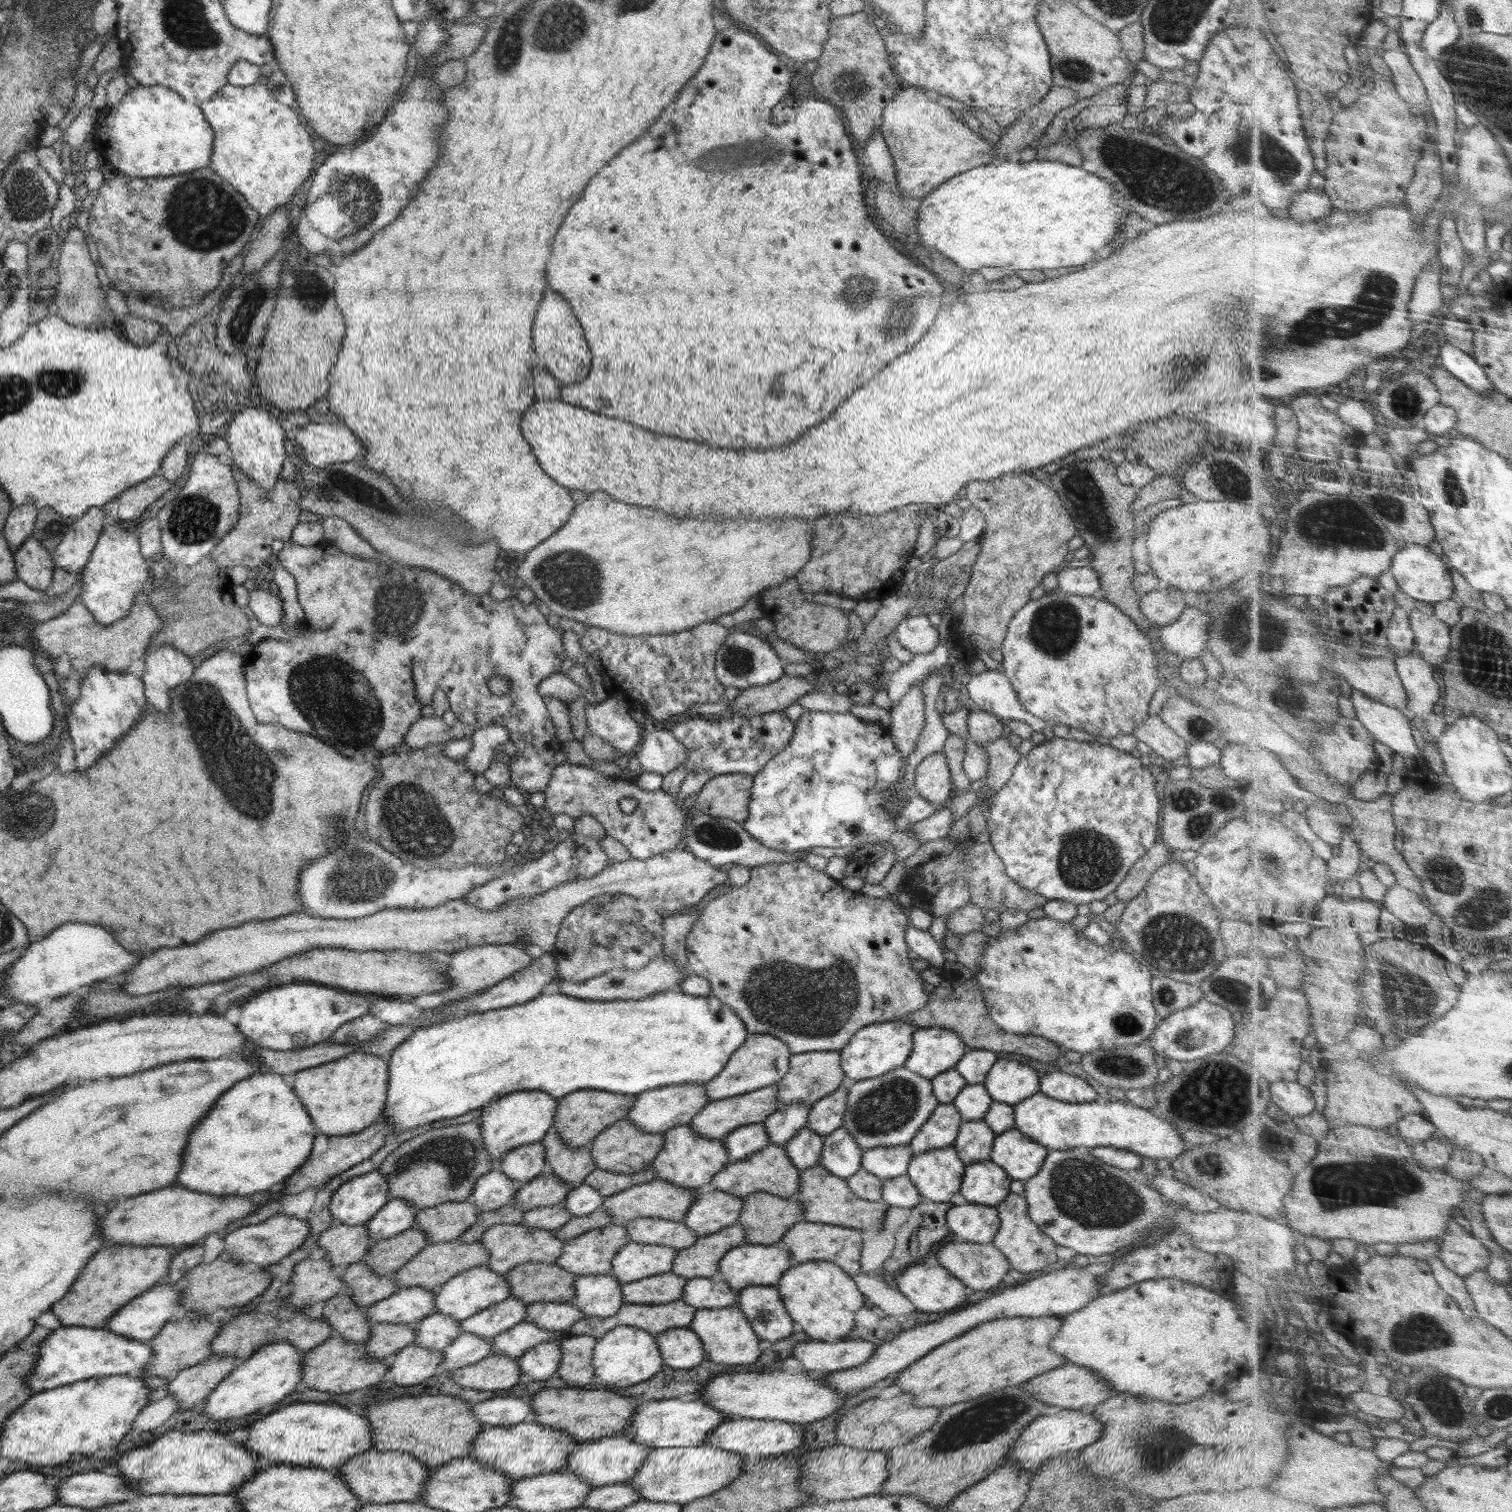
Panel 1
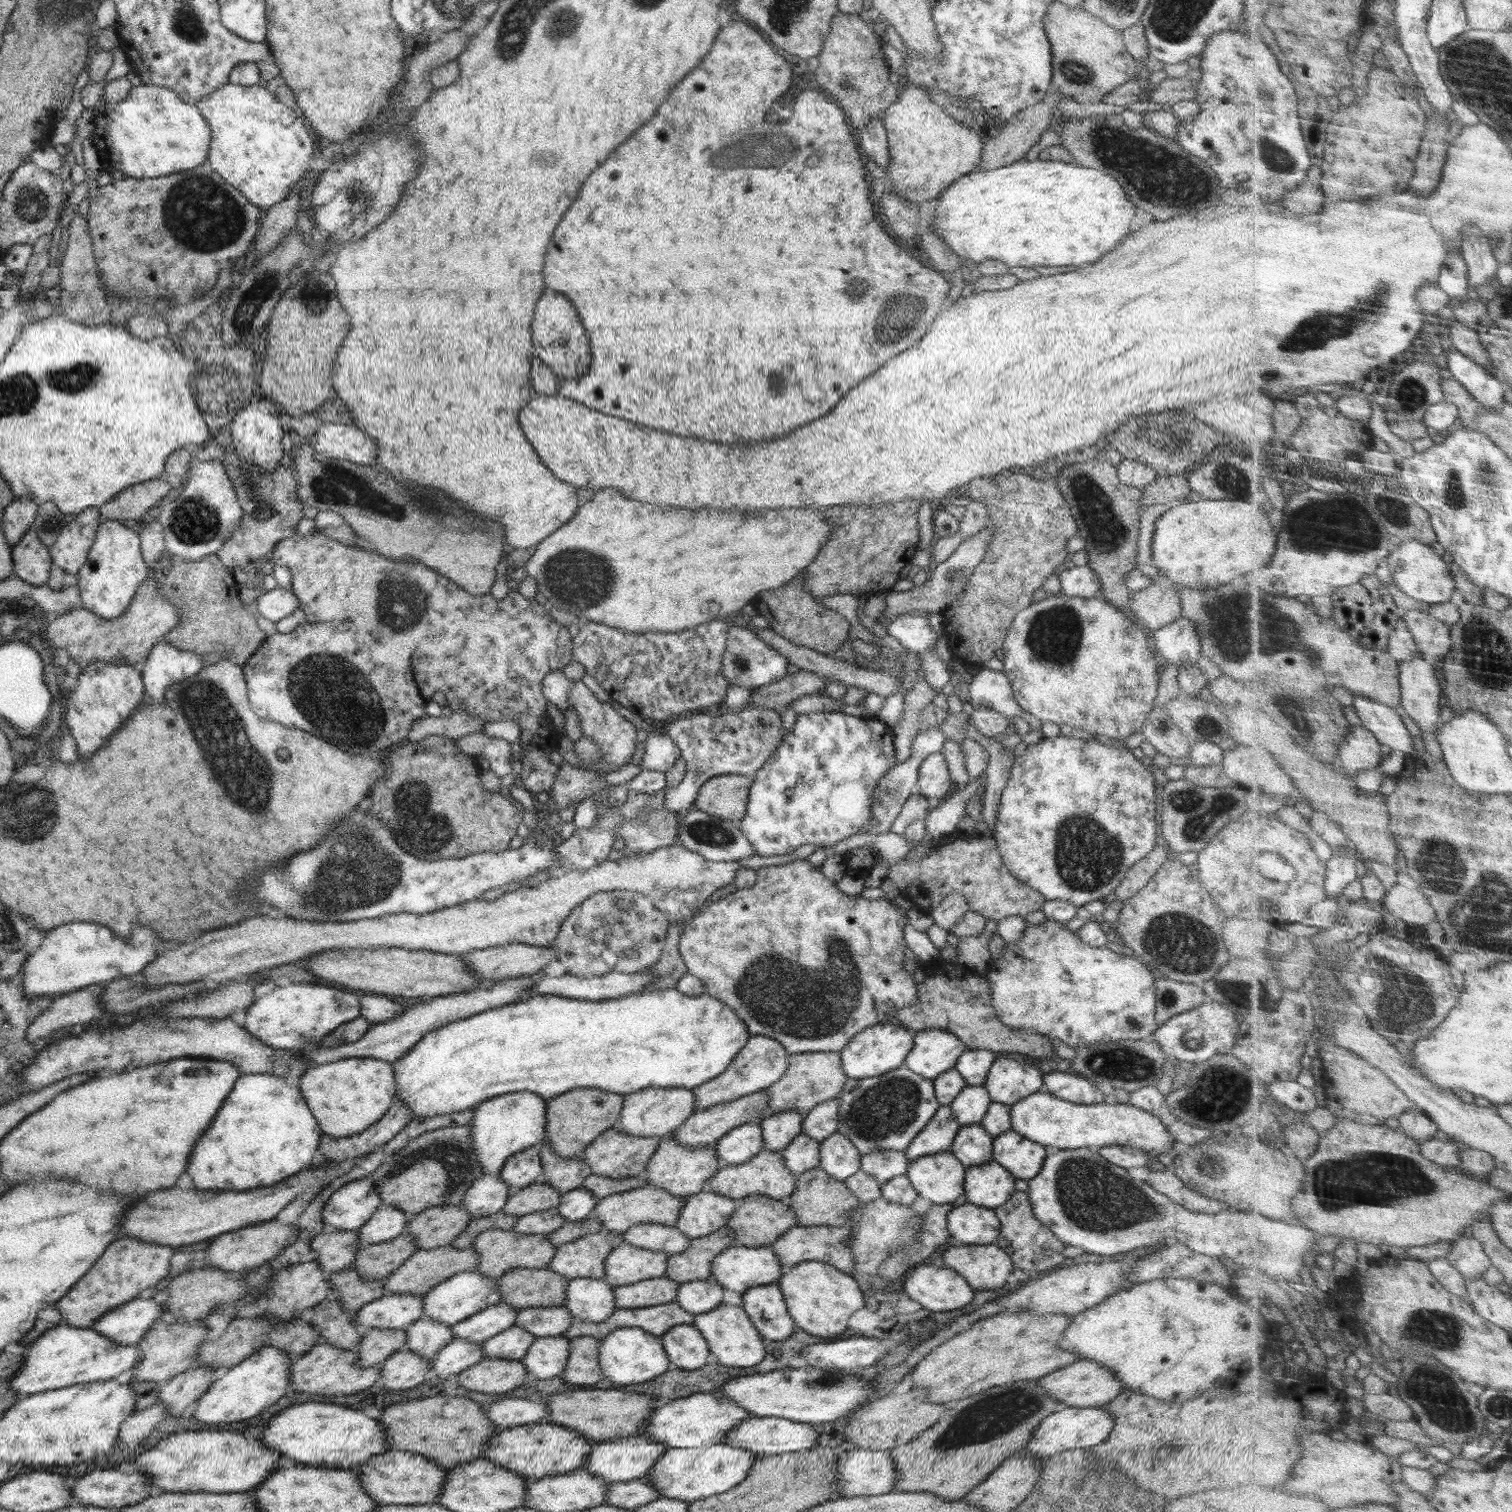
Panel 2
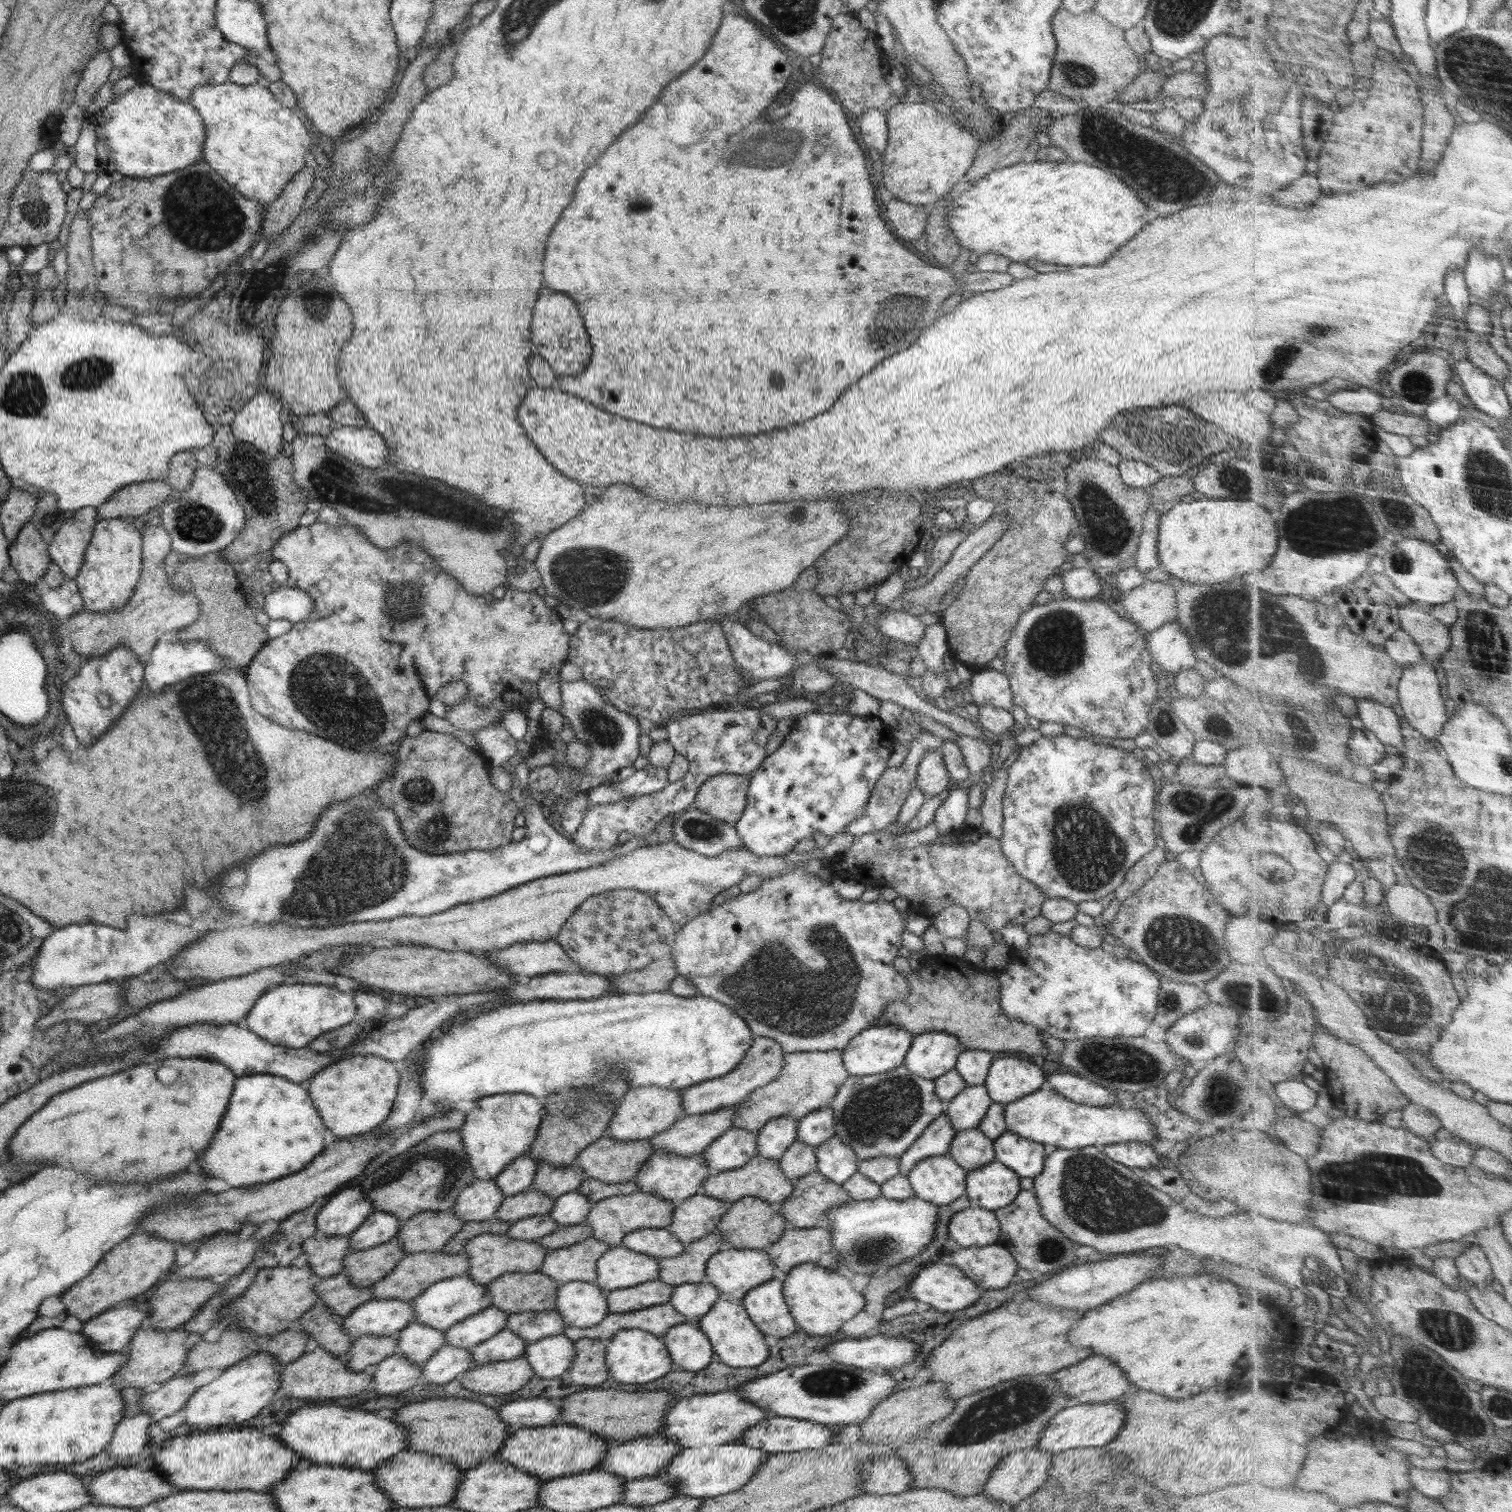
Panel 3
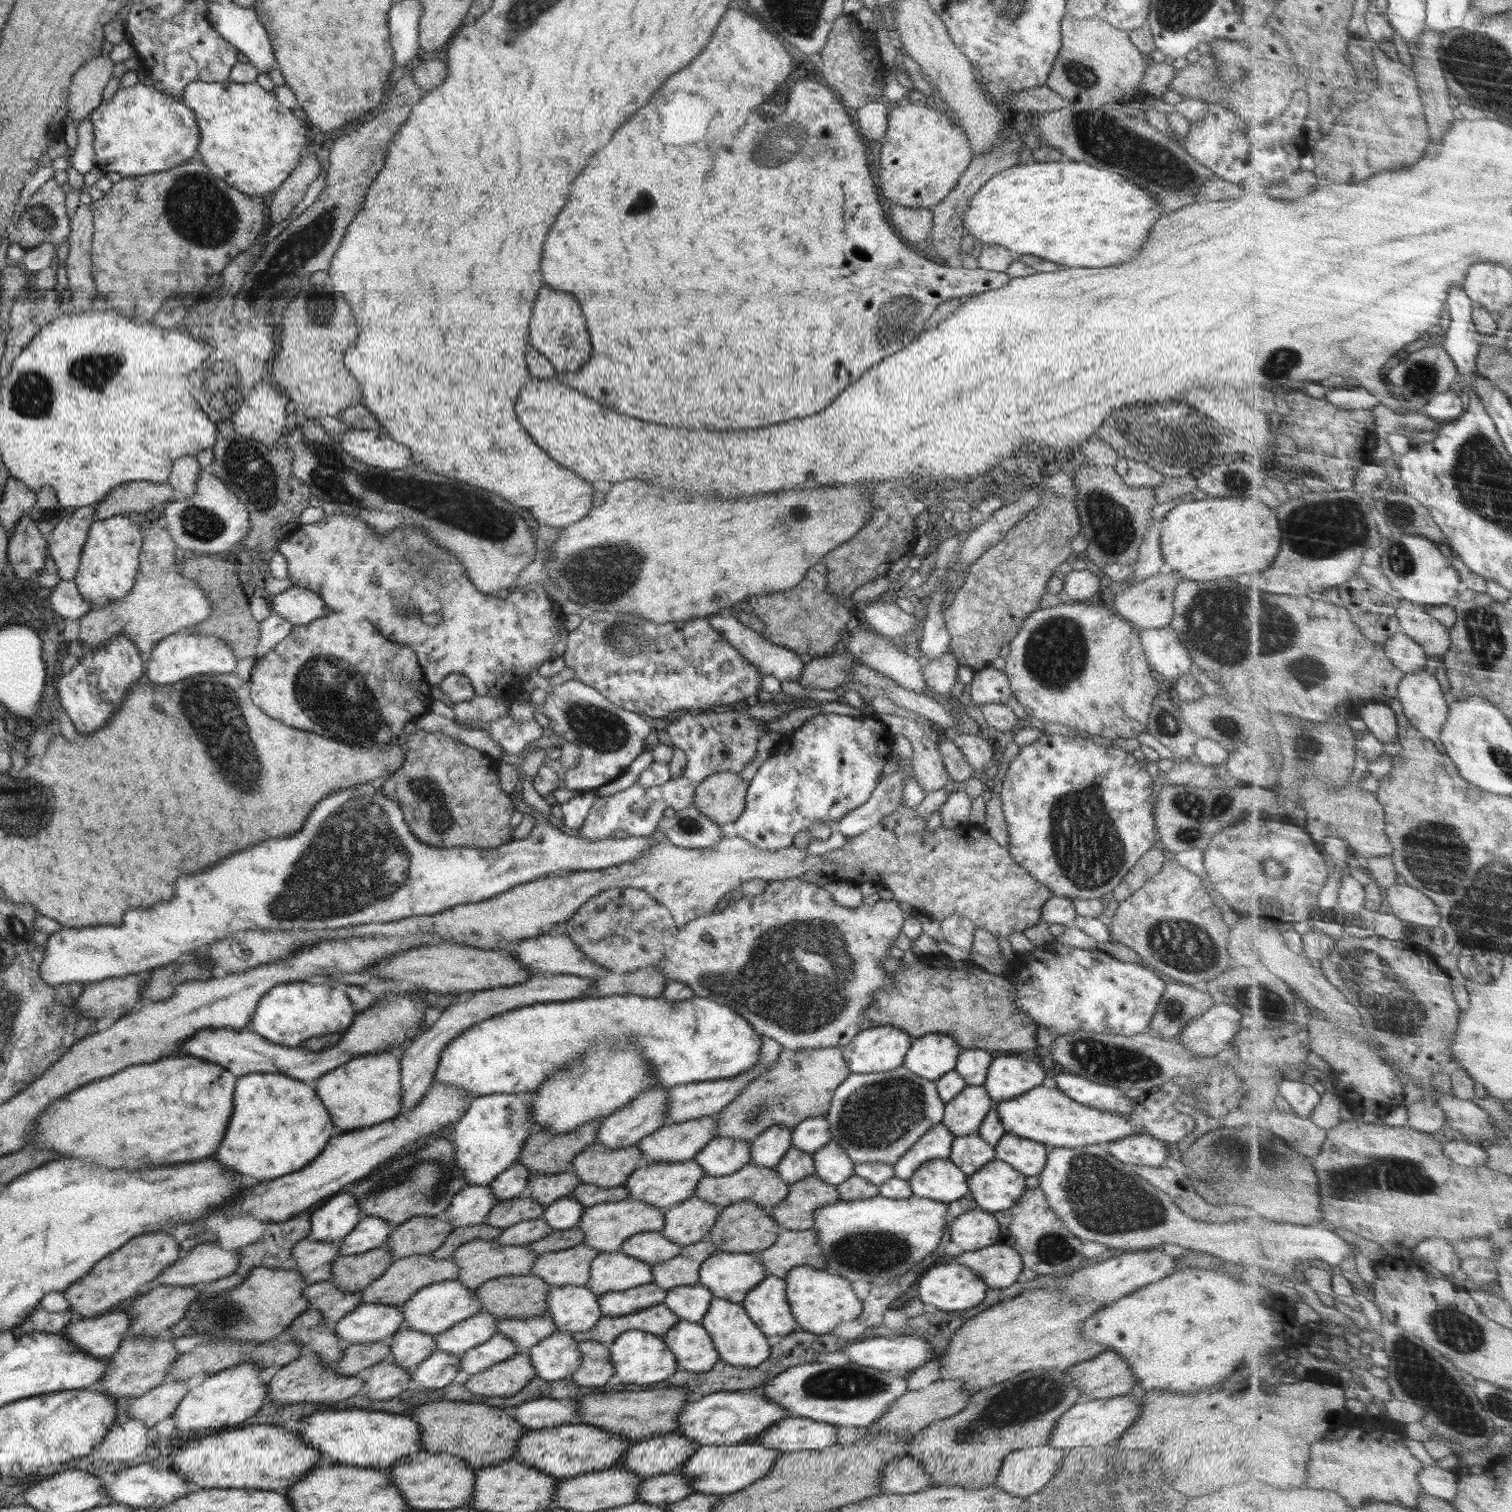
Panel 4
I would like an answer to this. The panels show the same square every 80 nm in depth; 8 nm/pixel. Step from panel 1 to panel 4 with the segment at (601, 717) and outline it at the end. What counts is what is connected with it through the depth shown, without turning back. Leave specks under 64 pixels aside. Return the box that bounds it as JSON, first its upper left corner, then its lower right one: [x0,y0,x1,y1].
[535,678,651,792]

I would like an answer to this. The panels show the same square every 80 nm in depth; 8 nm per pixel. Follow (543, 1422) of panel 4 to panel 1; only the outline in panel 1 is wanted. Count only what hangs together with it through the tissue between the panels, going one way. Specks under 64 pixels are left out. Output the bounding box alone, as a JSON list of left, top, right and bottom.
[470,1392,535,1426]

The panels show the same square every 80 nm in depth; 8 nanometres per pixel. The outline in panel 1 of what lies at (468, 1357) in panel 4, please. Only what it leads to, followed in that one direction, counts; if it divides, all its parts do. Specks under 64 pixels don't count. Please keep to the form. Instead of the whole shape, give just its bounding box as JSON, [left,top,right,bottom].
[492,1322,565,1357]

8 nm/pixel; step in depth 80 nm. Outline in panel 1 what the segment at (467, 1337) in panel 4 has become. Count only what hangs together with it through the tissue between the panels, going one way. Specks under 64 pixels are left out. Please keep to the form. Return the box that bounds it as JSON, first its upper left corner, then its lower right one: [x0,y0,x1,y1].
[460,1295,527,1340]

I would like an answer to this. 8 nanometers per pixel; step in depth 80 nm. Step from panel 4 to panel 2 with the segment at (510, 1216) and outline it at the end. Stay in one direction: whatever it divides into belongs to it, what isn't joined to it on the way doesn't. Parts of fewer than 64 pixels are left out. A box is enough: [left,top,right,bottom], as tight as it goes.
[502,1183,561,1218]

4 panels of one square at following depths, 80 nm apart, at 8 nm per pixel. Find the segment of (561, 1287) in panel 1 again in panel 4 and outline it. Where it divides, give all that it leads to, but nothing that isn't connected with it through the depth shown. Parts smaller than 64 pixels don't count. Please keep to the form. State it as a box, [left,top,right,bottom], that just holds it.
[476,1275,550,1322]

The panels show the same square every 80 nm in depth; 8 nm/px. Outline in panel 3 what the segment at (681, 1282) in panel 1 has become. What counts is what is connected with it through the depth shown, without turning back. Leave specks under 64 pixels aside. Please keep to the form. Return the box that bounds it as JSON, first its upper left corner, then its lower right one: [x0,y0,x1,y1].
[606,1280,673,1314]

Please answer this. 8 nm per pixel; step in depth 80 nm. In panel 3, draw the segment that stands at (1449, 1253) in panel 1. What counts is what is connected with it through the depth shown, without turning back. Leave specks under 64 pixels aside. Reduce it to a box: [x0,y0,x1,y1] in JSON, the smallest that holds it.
[1455,1245,1495,1284]

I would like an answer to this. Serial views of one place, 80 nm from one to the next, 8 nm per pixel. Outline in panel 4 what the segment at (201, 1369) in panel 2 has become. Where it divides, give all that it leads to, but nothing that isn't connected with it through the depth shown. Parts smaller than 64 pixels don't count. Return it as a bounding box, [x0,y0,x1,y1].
[127,1380,189,1428]

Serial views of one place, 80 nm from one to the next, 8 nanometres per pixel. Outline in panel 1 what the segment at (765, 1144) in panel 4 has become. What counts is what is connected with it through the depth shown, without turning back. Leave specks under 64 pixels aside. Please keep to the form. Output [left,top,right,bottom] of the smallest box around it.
[763,1102,809,1147]

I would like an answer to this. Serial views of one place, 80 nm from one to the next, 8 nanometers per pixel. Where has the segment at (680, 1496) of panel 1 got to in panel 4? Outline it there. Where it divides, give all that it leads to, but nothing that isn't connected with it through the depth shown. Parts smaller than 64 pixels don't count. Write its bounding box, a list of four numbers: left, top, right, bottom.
[675,1442,780,1495]

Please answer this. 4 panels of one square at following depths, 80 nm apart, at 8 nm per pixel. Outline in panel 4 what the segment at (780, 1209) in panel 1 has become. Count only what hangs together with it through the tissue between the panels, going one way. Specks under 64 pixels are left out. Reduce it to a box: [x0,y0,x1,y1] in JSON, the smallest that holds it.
[704,1201,781,1253]

